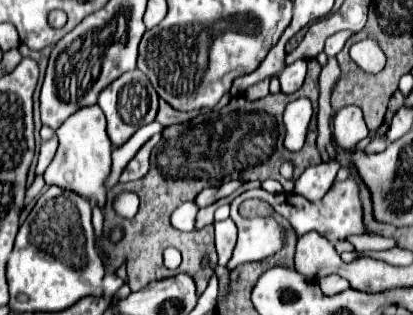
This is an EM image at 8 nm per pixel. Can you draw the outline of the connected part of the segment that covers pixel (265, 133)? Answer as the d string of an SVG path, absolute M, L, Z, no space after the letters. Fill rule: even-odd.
M308 59L308 73L304 85L290 95L284 93L268 93L266 97L258 101L250 101L244 95L242 97L232 97L226 107L220 111L204 111L198 117L194 117L188 123L182 125L172 125L164 127L160 143L154 147L150 155L150 171L130 183L118 183L110 193L116 195L120 191L134 191L140 197L140 209L132 219L114 219L114 225L124 227L124 239L116 245L104 243L106 255L100 255L104 261L106 271L116 271L118 263L126 261L128 269L128 285L132 291L140 291L154 279L168 277L170 271L164 269L162 265L162 253L166 247L176 247L182 253L182 271L192 275L198 287L198 293L202 293L208 285L208 279L212 277L212 267L204 265L204 257L216 261L216 251L214 251L214 227L204 227L200 233L182 233L176 231L170 225L170 213L174 207L180 203L192 201L198 191L204 187L220 185L228 179L238 179L238 181L250 181L250 179L278 179L284 185L284 191L292 191L292 181L286 181L278 169L284 159L290 159L294 163L294 179L312 163L318 165L320 153L316 149L316 119L310 121L306 143L300 151L292 153L284 147L284 107L298 97L308 97L312 101L312 107L318 109L318 75L320 75L320 63L316 59ZM244 151L244 153L240 153ZM228 171L228 173L224 173ZM176 175L178 175L178 185L176 185Z

